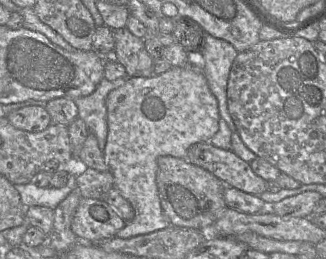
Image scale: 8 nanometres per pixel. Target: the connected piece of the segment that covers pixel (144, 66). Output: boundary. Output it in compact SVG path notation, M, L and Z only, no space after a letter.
M127 27L112 30L116 58L125 67L127 76L157 76L153 74L153 57L146 50L144 40L132 34Z

